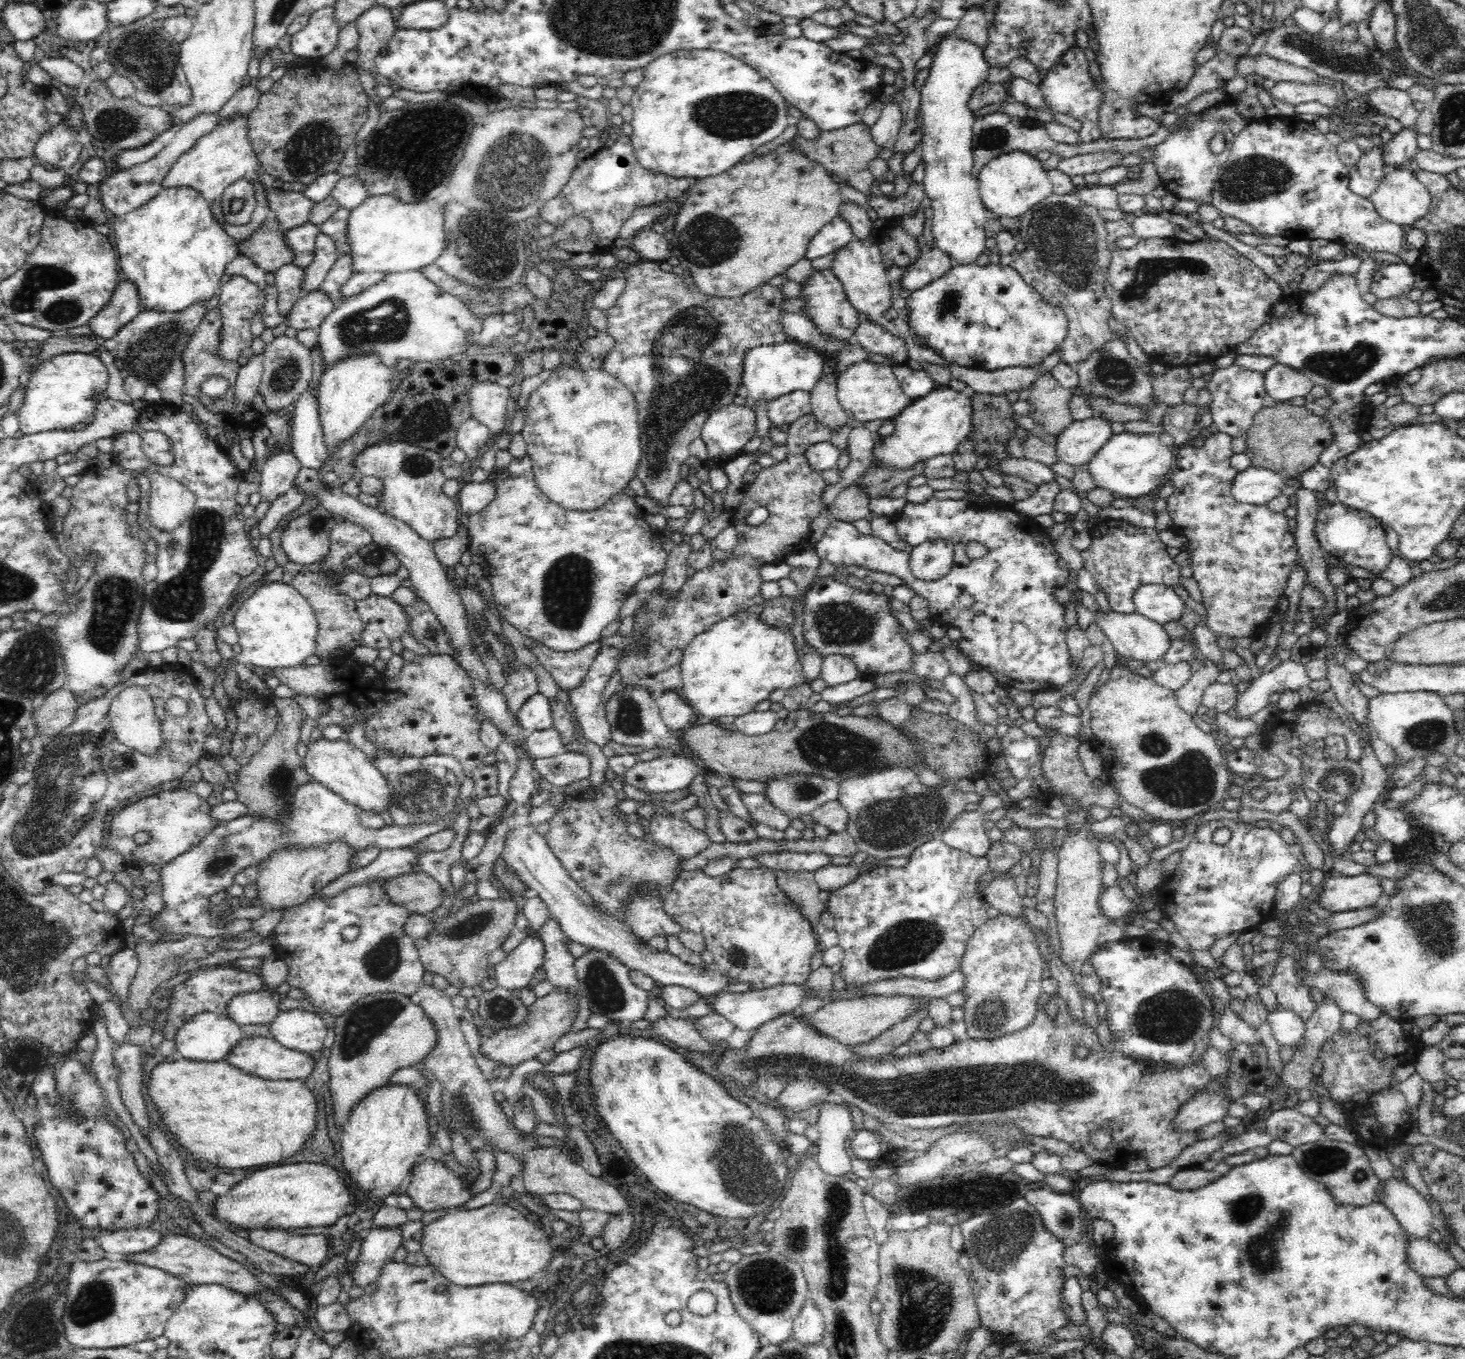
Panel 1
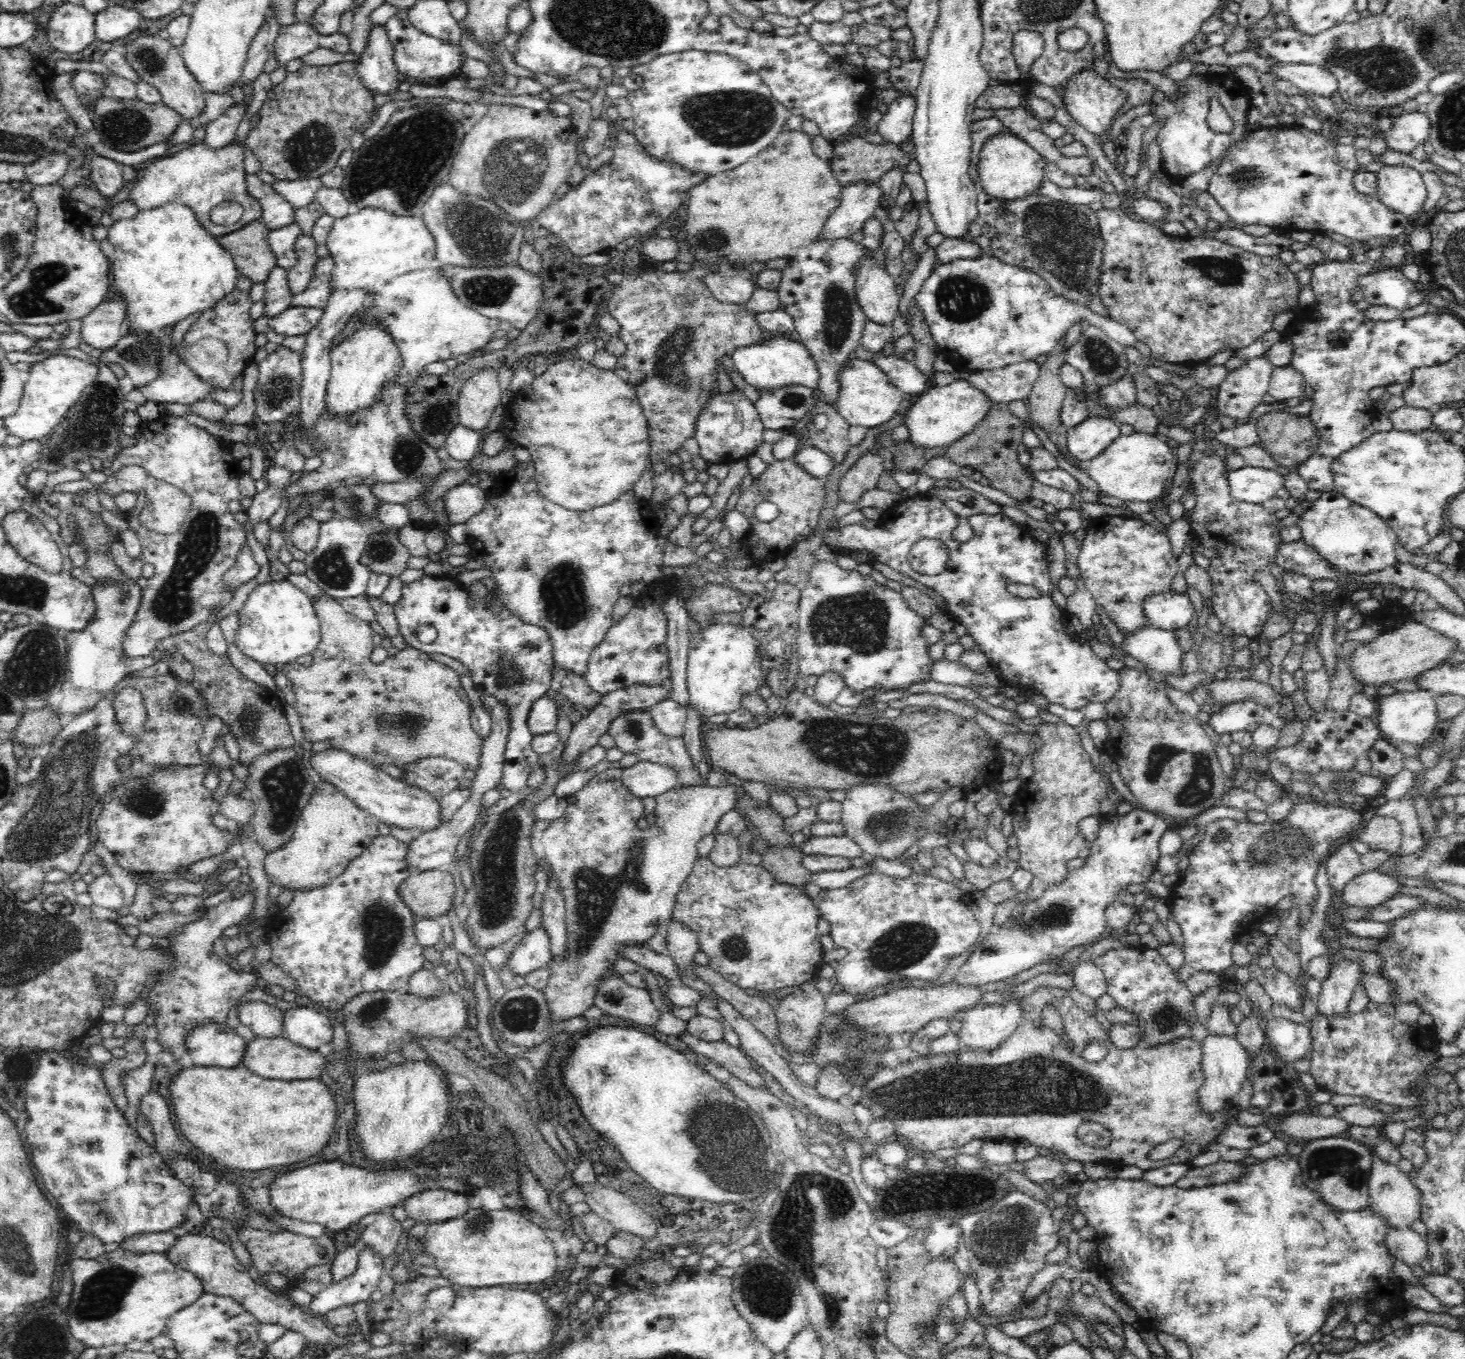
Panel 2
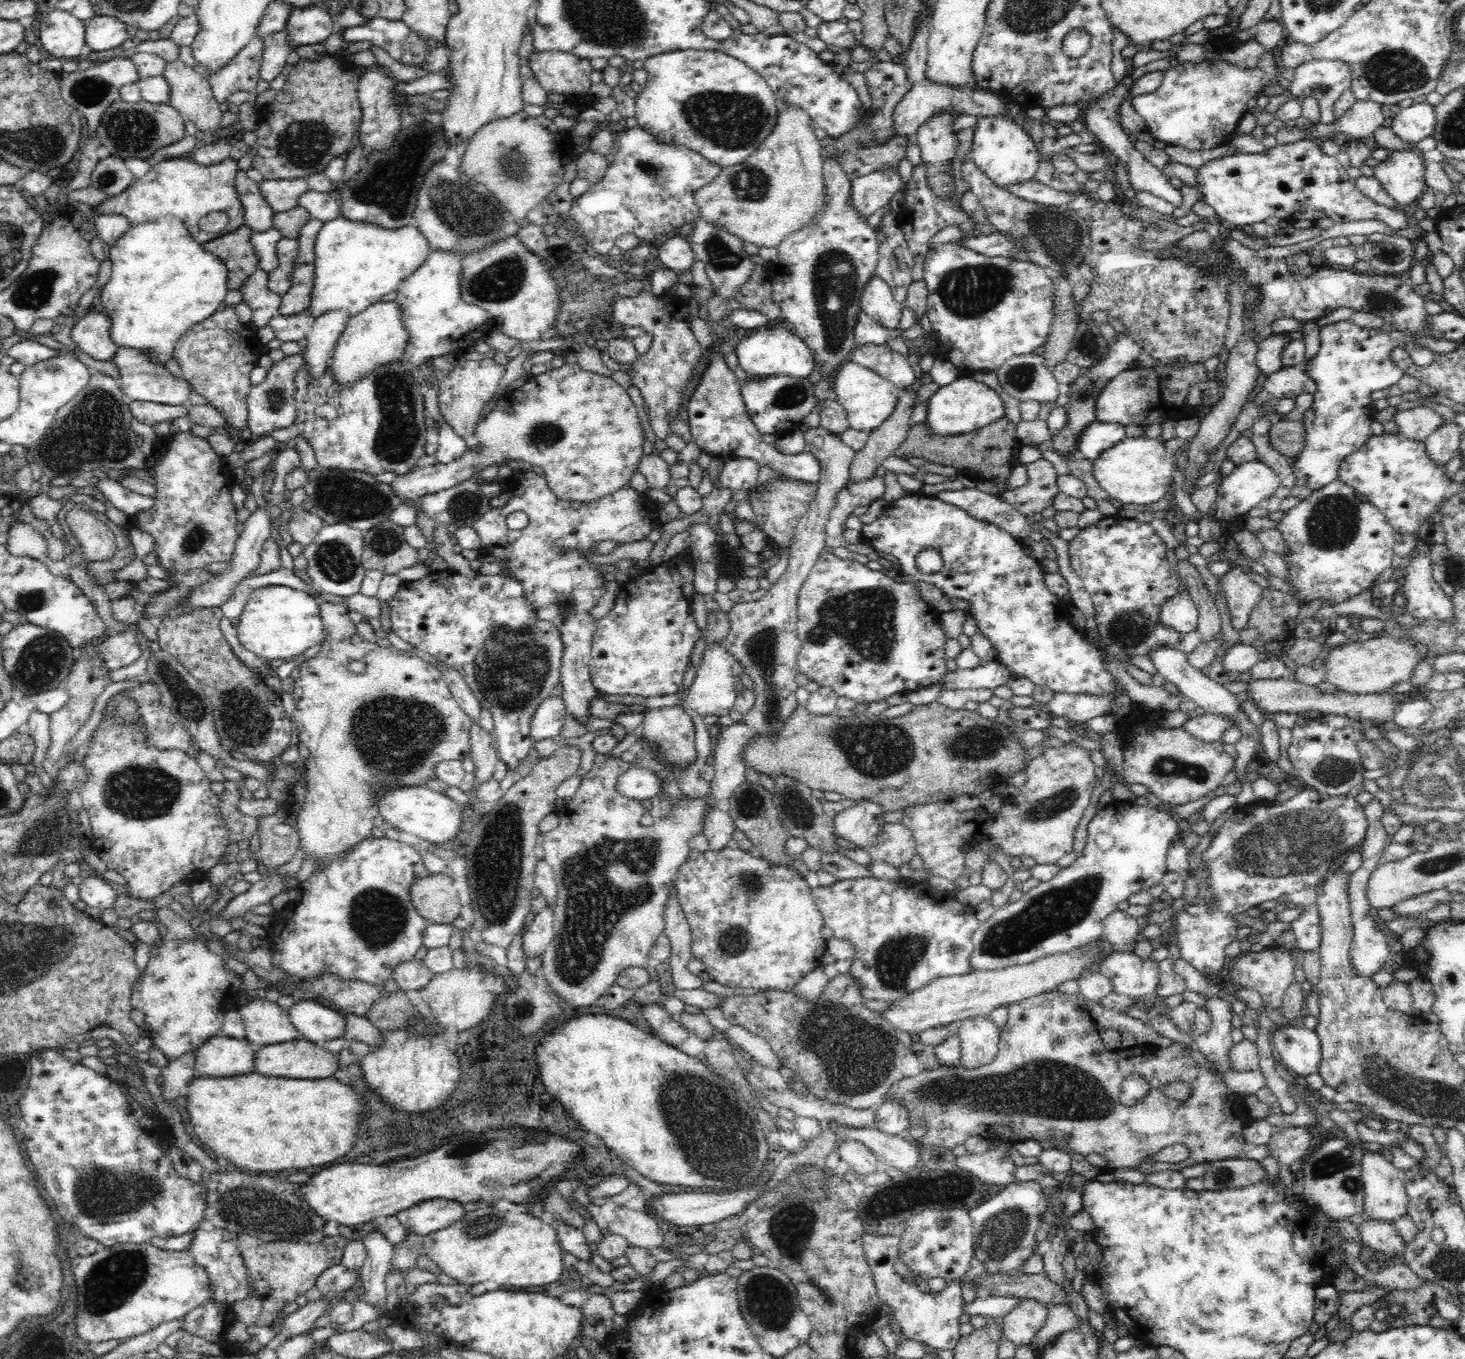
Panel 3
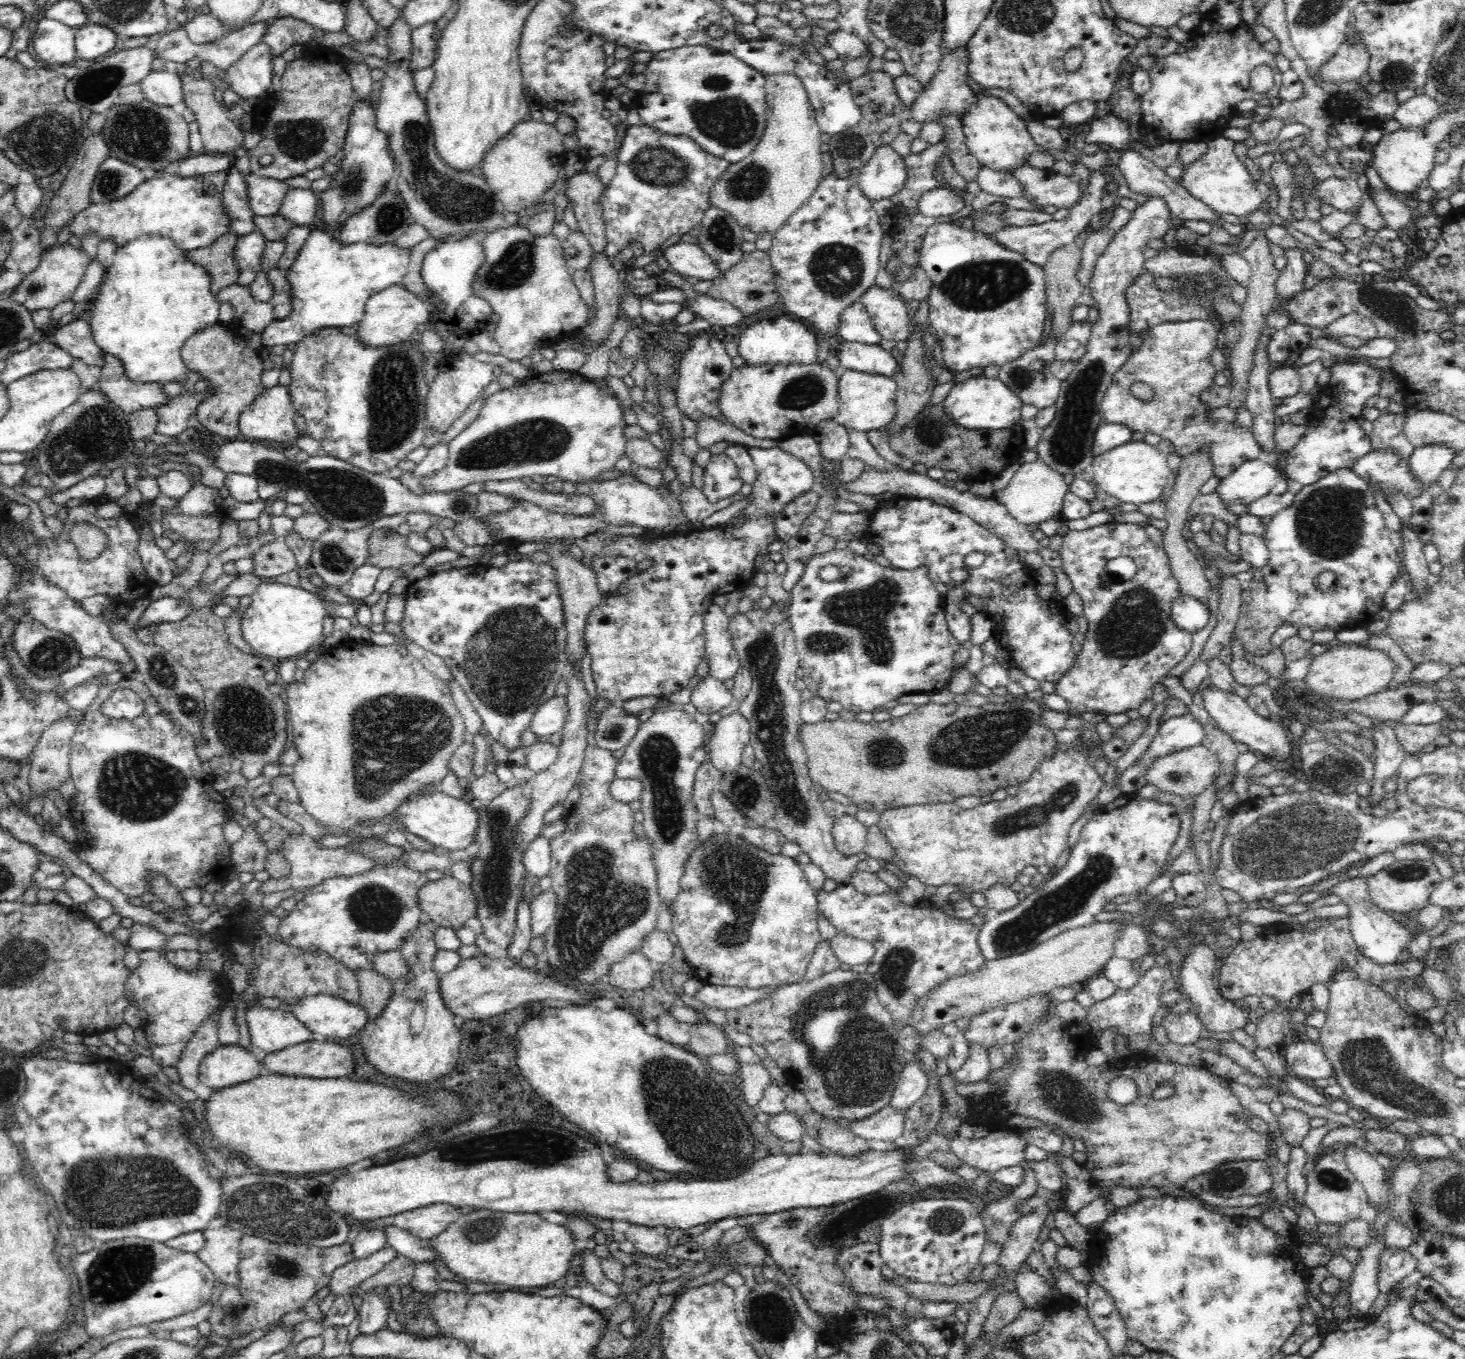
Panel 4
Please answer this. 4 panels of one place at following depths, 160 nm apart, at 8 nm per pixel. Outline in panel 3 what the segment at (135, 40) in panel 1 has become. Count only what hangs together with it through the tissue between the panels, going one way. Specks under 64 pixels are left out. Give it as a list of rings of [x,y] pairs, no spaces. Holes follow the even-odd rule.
[[[180,60],[167,61],[161,75],[166,79],[169,86],[170,107],[180,112],[184,121],[192,121],[198,130],[205,132],[206,141],[220,138],[226,133],[220,128],[223,118],[222,110],[220,110],[220,105],[216,103],[216,98],[214,98],[214,93],[206,77]]]

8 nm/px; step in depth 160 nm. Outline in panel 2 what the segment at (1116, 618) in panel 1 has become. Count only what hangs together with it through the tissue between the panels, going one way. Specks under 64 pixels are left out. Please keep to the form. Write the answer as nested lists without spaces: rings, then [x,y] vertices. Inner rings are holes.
[[[1146,625],[1139,631],[1124,633],[1123,648],[1128,656],[1146,664],[1148,669],[1163,674],[1185,675],[1181,668],[1184,653],[1174,631]]]

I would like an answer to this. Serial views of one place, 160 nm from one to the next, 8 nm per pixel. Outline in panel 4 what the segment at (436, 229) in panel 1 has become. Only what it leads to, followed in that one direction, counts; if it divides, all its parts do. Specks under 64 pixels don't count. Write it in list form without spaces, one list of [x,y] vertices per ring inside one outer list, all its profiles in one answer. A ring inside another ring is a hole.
[[[313,228],[309,234],[303,250],[298,254],[297,260],[286,269],[288,281],[292,287],[292,312],[282,320],[272,321],[261,333],[262,347],[288,346],[300,342],[304,337],[314,334],[318,328],[354,326],[364,318],[365,304],[376,292],[384,290],[394,284],[401,284],[402,279],[410,272],[411,250],[398,248],[394,243],[367,244],[360,241],[357,244],[345,246],[338,238],[338,232],[328,229]]]

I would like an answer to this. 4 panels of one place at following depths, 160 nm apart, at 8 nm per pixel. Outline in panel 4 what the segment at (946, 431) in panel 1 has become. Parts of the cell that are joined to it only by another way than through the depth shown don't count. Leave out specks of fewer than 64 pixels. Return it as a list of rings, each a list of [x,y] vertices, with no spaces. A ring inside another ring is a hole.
[[[984,374],[968,378],[953,385],[942,403],[945,414],[958,426],[967,428],[968,430],[998,430],[1014,426],[1019,427],[1023,405],[1023,402],[1003,382],[1000,382],[997,378],[987,378]]]

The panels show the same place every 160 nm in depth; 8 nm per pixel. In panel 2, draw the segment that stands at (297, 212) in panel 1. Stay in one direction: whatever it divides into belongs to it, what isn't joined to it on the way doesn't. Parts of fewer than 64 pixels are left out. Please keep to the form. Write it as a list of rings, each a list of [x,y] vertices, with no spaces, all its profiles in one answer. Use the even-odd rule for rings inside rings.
[[[246,174],[248,193],[262,205],[260,220],[268,225],[270,230],[278,230],[282,226],[294,223],[295,208],[278,194],[269,183],[264,183],[258,175]]]

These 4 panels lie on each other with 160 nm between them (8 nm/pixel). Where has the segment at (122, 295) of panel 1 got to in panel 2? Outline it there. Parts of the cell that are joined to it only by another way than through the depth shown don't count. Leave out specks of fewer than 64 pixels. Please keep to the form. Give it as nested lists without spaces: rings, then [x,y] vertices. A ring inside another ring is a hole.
[[[118,293],[99,304],[90,314],[81,318],[82,340],[102,352],[114,348],[123,335],[126,310],[126,299]]]

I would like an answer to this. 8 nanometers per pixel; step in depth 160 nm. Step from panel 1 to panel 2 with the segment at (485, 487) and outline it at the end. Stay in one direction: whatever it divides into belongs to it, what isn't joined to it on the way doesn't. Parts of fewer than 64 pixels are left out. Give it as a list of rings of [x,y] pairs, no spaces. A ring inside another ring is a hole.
[[[465,483],[448,490],[442,498],[445,512],[454,527],[456,524],[466,524],[472,516],[480,514],[487,494],[478,485]]]

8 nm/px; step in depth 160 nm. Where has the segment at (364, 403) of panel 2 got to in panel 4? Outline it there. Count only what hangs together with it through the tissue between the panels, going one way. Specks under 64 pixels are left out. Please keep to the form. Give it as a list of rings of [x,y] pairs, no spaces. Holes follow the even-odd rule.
[[[394,284],[373,294],[365,304],[364,318],[357,322],[355,336],[364,345],[370,348],[386,348],[400,342],[411,340],[416,327],[428,322],[430,307],[401,284]]]

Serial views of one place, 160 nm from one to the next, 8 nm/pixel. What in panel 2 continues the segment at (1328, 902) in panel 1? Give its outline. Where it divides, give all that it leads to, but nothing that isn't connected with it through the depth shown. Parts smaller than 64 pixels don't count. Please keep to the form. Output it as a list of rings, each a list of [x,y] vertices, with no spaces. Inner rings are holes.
[[[1379,871],[1363,872],[1342,889],[1340,900],[1345,906],[1373,907],[1390,900],[1402,885],[1396,877]]]

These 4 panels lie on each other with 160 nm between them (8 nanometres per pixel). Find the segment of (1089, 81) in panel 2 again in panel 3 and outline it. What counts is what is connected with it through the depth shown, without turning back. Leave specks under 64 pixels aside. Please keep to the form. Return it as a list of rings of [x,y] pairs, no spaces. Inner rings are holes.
[[[1174,57],[1159,59],[1153,62],[1149,62],[1146,65],[1136,68],[1128,80],[1123,80],[1114,85],[1112,90],[1105,92],[1102,96],[1096,97],[1096,100],[1088,100],[1088,102],[1083,102],[1080,104],[1082,114],[1082,122],[1085,123],[1085,130],[1087,130],[1091,135],[1093,135],[1099,143],[1106,145],[1118,158],[1118,162],[1122,162],[1127,168],[1127,174],[1129,176],[1130,187],[1136,191],[1146,191],[1150,194],[1154,194],[1162,200],[1167,200],[1170,204],[1173,204],[1175,208],[1178,208],[1182,202],[1182,194],[1180,189],[1174,188],[1170,184],[1169,177],[1162,173],[1157,167],[1154,167],[1140,151],[1134,147],[1134,138],[1131,138],[1129,134],[1122,128],[1119,120],[1119,111],[1126,100],[1129,100],[1130,88],[1132,88],[1132,83],[1139,77],[1147,72],[1154,72],[1156,70],[1166,71],[1166,69],[1171,66],[1177,66],[1184,62],[1177,60]]]

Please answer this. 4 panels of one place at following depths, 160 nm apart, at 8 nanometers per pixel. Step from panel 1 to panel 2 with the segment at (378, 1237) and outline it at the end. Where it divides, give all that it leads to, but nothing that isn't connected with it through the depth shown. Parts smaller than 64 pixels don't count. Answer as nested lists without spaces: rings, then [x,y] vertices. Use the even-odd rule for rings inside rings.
[[[359,1245],[359,1248],[356,1270],[340,1282],[331,1283],[315,1294],[306,1307],[308,1313],[322,1317],[339,1306],[352,1307],[357,1302],[371,1301],[371,1294],[382,1278],[384,1265],[382,1257],[378,1257],[374,1249],[366,1245]]]

